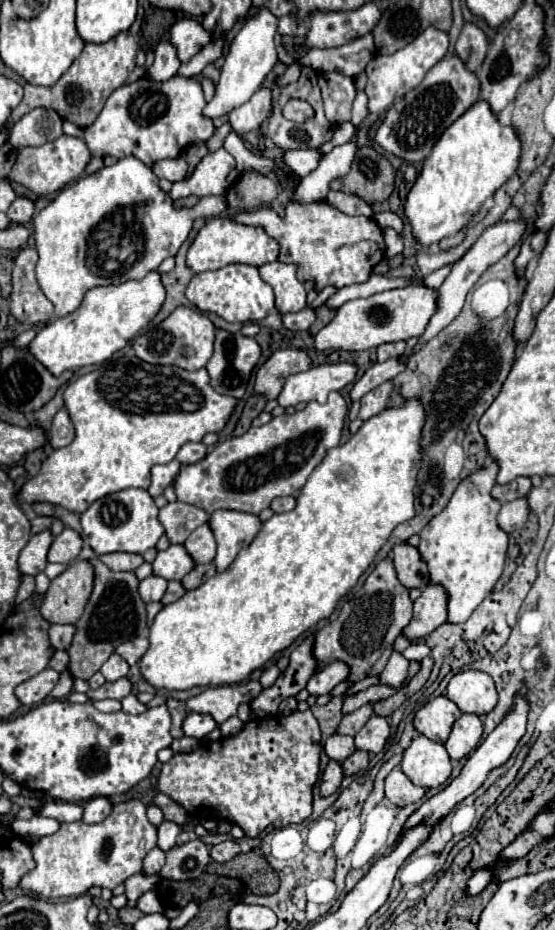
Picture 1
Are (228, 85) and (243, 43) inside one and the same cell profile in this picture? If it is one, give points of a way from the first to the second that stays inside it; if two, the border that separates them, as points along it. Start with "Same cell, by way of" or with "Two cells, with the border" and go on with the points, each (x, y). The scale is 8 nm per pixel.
Same cell, by way of (237, 64)

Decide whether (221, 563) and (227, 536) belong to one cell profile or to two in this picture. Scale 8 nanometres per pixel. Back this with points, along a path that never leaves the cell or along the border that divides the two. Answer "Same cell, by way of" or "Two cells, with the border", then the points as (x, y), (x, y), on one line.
Same cell, by way of (222, 550)

